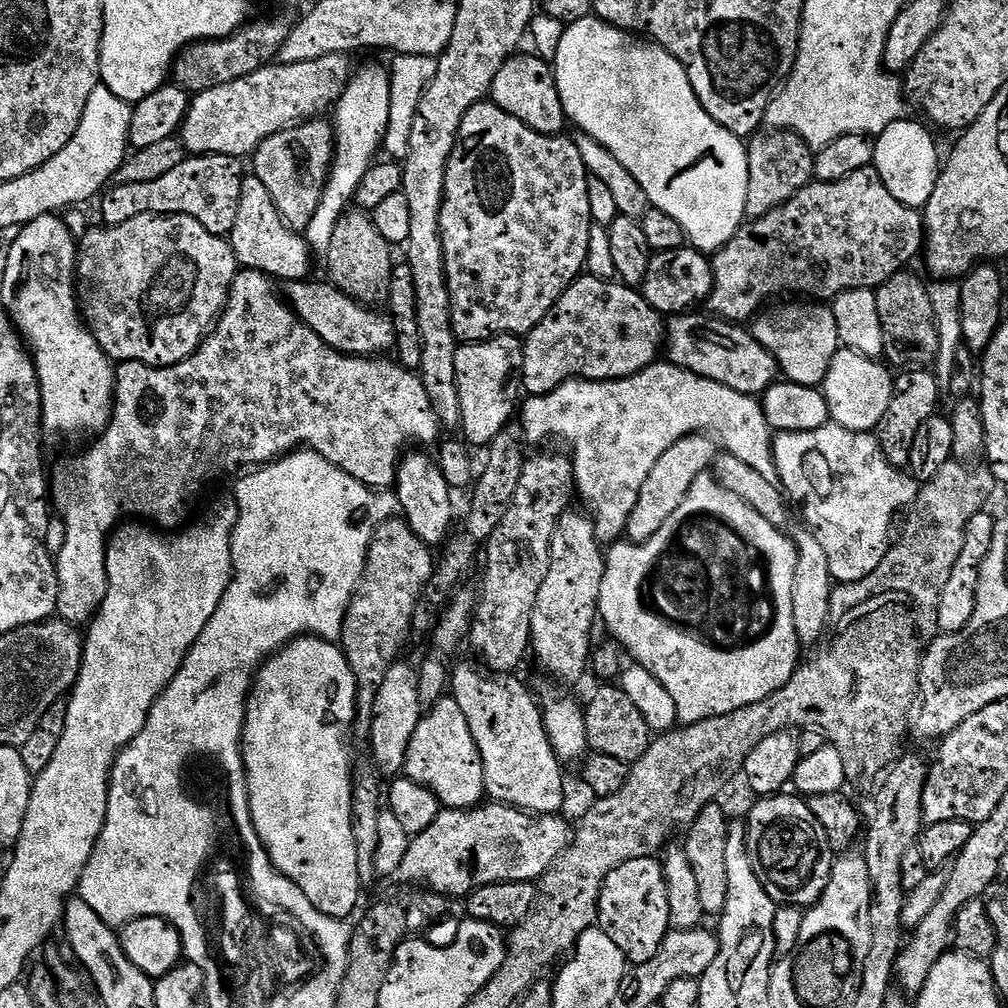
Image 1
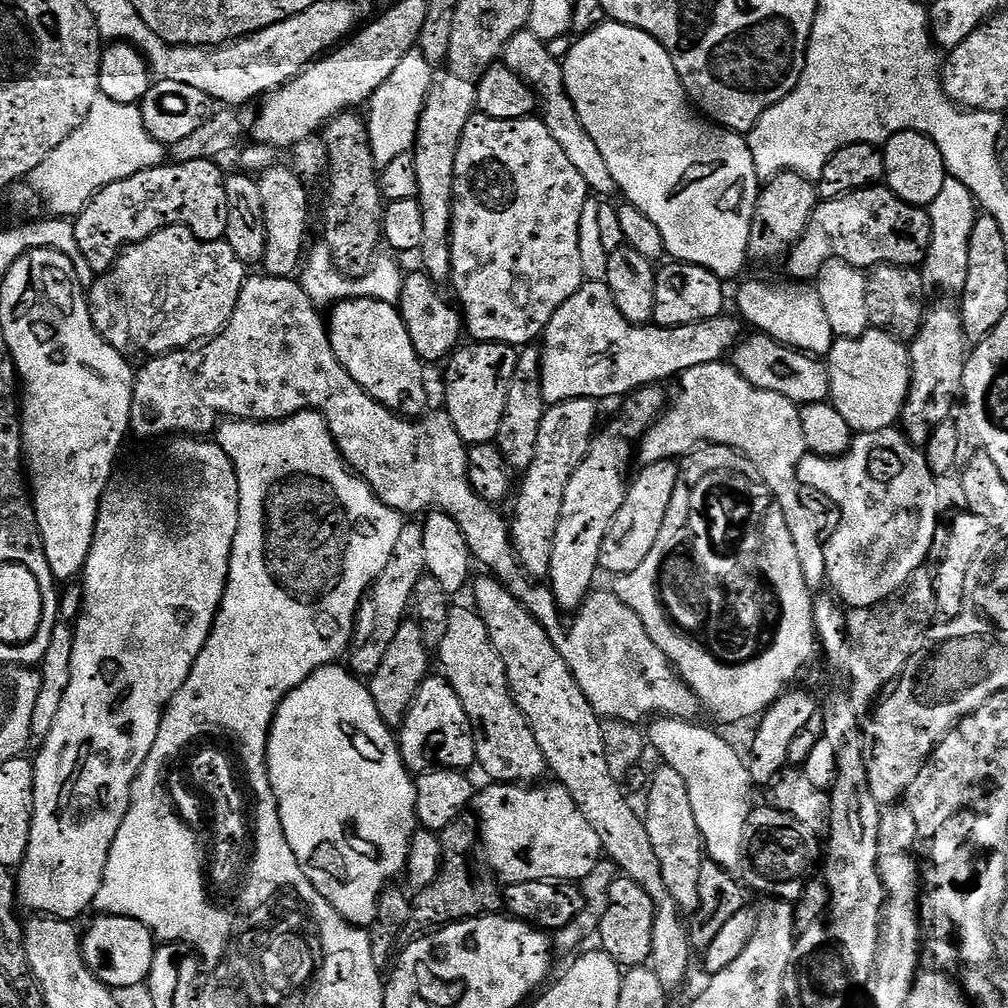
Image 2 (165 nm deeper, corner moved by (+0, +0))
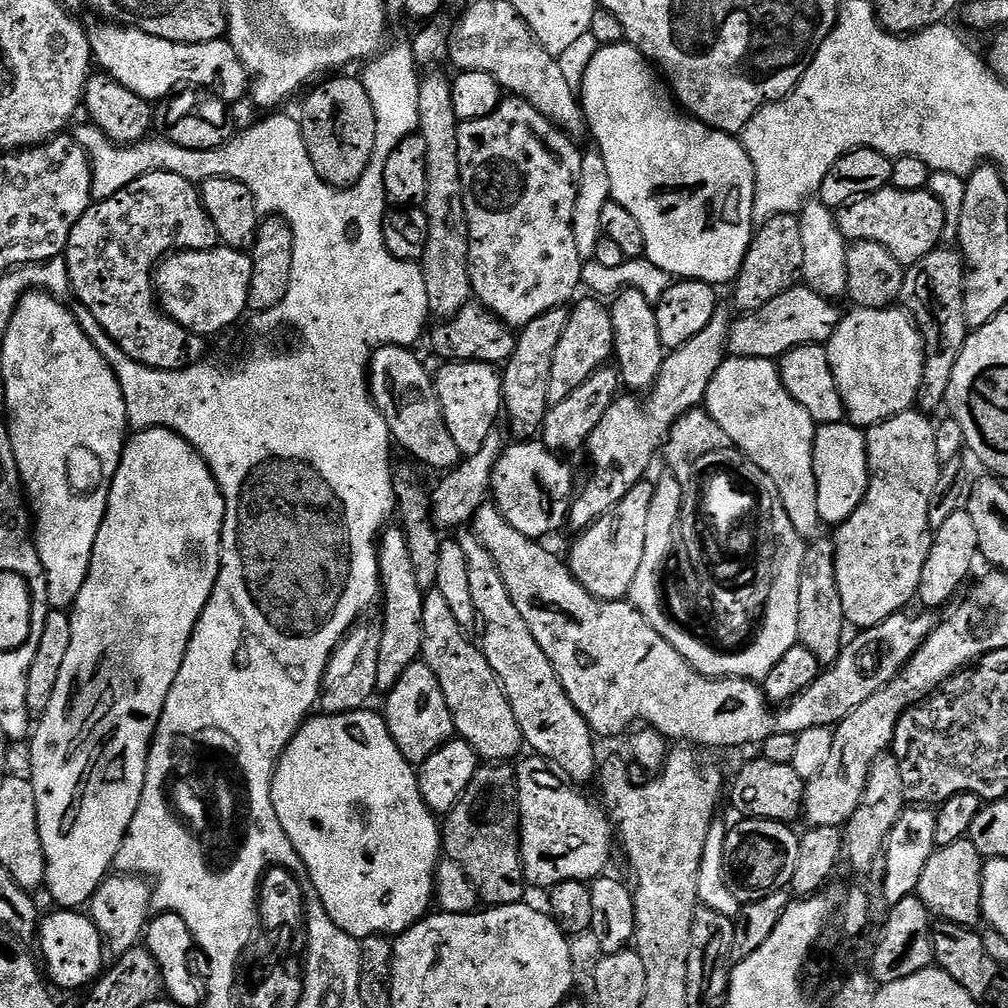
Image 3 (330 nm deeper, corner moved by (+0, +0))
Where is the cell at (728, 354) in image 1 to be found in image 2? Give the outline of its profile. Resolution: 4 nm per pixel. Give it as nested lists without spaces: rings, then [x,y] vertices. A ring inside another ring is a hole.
[[[763,334],[745,335],[735,345],[730,356],[730,363],[736,373],[750,386],[758,390],[770,390],[774,394],[782,394],[782,398],[790,398],[797,406],[818,404],[829,399],[828,370],[817,357],[799,352],[797,348],[788,348]]]

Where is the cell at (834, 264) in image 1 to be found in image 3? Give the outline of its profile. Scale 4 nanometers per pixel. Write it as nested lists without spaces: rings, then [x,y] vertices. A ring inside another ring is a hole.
[[[891,186],[852,200],[839,209],[835,217],[845,240],[878,242],[878,246],[886,246],[896,261],[905,266],[926,258],[926,254],[941,247],[943,227],[946,226],[942,202],[930,191],[902,190]]]

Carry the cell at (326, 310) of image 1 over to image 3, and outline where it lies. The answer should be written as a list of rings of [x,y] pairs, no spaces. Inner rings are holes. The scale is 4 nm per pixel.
[[[396,344],[373,351],[370,361],[372,402],[386,418],[393,441],[399,447],[401,444],[413,456],[413,461],[421,460],[416,462],[425,469],[437,468],[440,474],[444,474],[455,468],[462,457],[450,430],[446,430],[446,418],[438,402],[433,373],[424,369],[423,362],[414,353],[412,348],[400,348]]]

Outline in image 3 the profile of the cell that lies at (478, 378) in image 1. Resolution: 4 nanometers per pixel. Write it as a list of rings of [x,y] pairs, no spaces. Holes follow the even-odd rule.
[[[448,362],[443,367],[434,376],[438,402],[446,418],[446,430],[450,430],[461,457],[467,458],[482,450],[486,438],[490,438],[490,434],[497,427],[496,419],[501,419],[504,382],[501,373],[490,364]]]

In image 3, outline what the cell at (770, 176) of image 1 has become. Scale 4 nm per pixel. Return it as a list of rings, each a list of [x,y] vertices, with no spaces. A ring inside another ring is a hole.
[[[787,212],[770,218],[755,229],[752,244],[744,259],[740,275],[734,281],[735,307],[741,313],[762,310],[766,302],[774,302],[778,294],[790,290],[802,276],[802,226],[799,215]]]

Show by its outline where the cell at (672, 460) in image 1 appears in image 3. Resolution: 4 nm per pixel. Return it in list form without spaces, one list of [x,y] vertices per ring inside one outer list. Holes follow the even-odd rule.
[[[651,483],[635,484],[622,502],[575,537],[566,563],[576,581],[596,600],[622,600],[631,593],[638,566],[642,566],[642,554],[646,554],[646,526],[650,522],[650,502],[655,493]]]

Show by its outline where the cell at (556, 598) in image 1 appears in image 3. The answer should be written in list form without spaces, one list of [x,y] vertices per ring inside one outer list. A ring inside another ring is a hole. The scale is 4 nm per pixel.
[[[717,307],[714,318],[710,318],[710,326],[706,326],[706,330],[702,330],[702,334],[690,338],[690,342],[686,342],[686,346],[678,346],[665,355],[662,370],[647,395],[641,398],[636,394],[621,394],[610,406],[610,410],[606,410],[606,414],[602,414],[602,422],[598,422],[598,426],[594,426],[594,434],[590,434],[586,445],[586,453],[588,452],[589,458],[592,459],[592,477],[585,482],[581,492],[579,489],[578,495],[573,499],[572,509],[568,512],[567,527],[573,528],[573,533],[583,532],[591,524],[598,522],[598,518],[602,518],[615,504],[622,502],[622,498],[626,498],[630,489],[647,477],[644,475],[647,474],[652,459],[655,456],[657,459],[658,453],[663,449],[664,441],[668,438],[668,431],[674,426],[674,422],[678,418],[682,418],[682,414],[686,414],[690,409],[701,407],[704,404],[704,396],[708,393],[710,382],[714,378],[714,374],[718,374],[722,362],[726,359],[728,335],[734,319],[733,309],[729,308]]]

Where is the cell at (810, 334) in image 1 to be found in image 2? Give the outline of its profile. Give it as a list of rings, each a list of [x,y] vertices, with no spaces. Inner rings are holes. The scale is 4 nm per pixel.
[[[783,279],[777,284],[767,284],[764,280],[746,281],[736,292],[735,311],[742,317],[745,325],[753,324],[757,333],[769,336],[788,348],[807,352],[810,356],[827,357],[832,349],[834,337],[815,287],[808,282]]]

